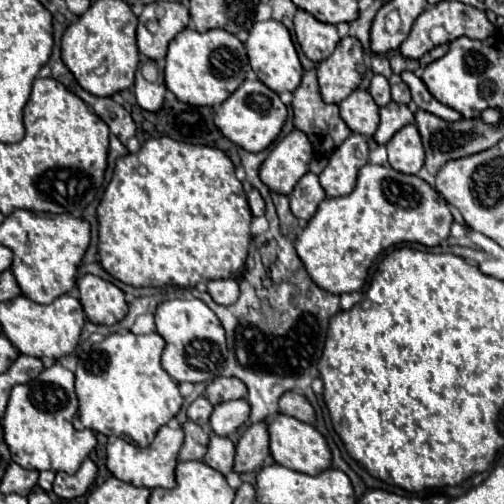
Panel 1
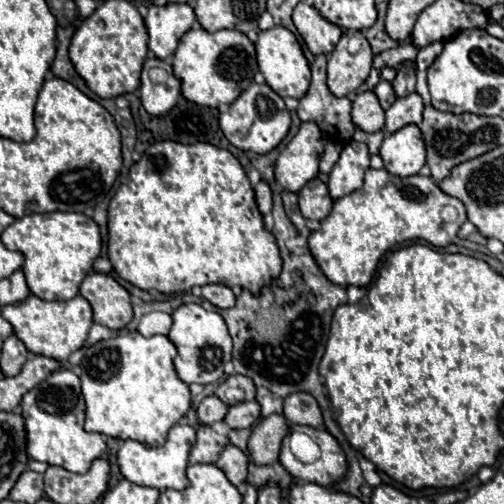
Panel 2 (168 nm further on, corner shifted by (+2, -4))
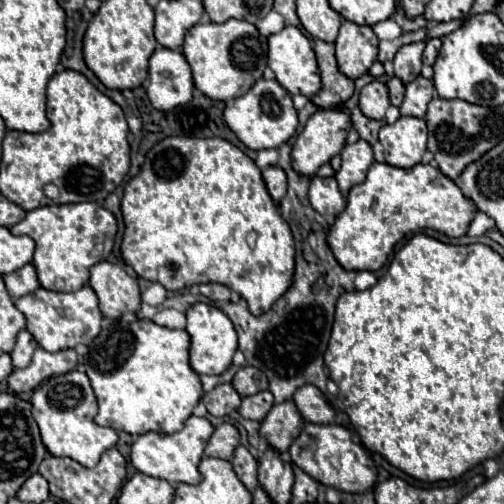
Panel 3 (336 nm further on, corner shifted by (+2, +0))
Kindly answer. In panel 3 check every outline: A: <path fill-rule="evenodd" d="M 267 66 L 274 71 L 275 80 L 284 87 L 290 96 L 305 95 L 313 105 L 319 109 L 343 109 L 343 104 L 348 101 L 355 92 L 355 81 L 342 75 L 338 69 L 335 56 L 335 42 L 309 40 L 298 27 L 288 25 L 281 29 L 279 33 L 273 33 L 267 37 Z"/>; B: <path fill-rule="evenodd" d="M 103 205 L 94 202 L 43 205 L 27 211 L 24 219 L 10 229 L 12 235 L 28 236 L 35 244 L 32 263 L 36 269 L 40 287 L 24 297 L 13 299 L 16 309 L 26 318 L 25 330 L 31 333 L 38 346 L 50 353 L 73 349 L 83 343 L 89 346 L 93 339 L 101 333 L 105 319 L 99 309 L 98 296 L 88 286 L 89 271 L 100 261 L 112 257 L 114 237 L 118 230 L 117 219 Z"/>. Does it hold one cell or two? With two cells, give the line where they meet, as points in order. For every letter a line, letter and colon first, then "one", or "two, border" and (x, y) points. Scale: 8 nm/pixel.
A: two, border (312, 41), (320, 87), (314, 94), (308, 97)
B: two, border (86, 285), (84, 284), (71, 292), (59, 292), (40, 286)

